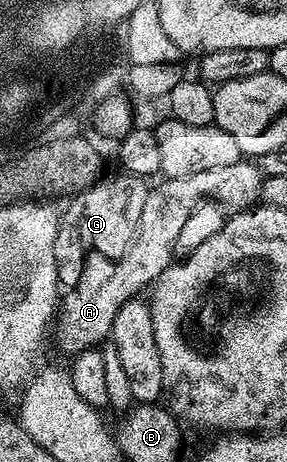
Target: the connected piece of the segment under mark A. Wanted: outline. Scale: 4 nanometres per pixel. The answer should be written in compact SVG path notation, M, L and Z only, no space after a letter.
M243 160L236 164L227 164L224 168L208 168L208 172L196 172L179 178L166 178L159 186L151 185L146 191L144 209L140 215L140 224L136 228L136 236L132 244L124 252L122 258L106 258L102 254L93 252L86 255L84 268L80 272L80 280L65 291L56 315L56 334L58 330L58 346L67 356L73 356L83 350L89 350L105 343L110 337L112 320L116 320L116 312L128 299L139 297L151 284L157 282L175 261L174 245L178 237L186 230L190 222L190 213L197 208L198 202L205 198L226 198L231 194L239 211L251 209L259 201L262 193L262 179L264 175L253 161Z

